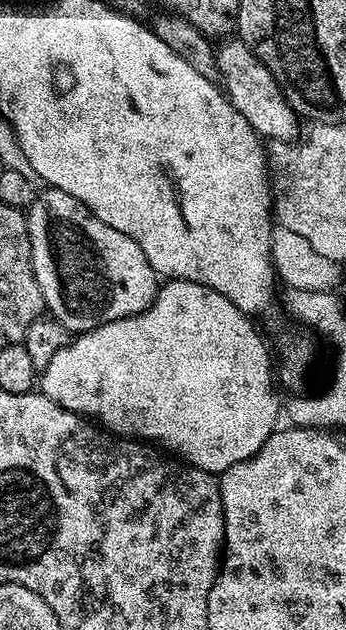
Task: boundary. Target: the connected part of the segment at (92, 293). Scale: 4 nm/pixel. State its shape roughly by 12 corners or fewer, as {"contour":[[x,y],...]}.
{"contour":[[77,197],[25,214],[50,318],[72,333],[151,307],[161,279],[133,237]]}

